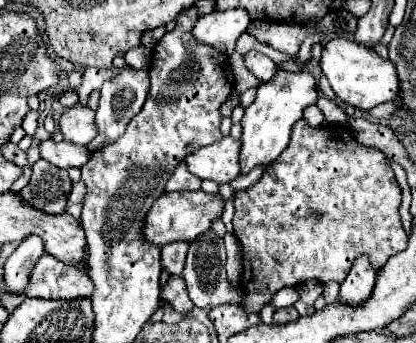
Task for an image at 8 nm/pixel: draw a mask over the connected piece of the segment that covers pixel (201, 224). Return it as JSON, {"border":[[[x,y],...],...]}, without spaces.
{"border":[[[181,191],[181,193],[163,193],[149,215],[145,215],[143,235],[147,243],[157,243],[163,247],[173,241],[193,241],[197,235],[205,233],[211,227],[211,221],[223,213],[223,199],[221,195],[207,195],[203,191]]]}

